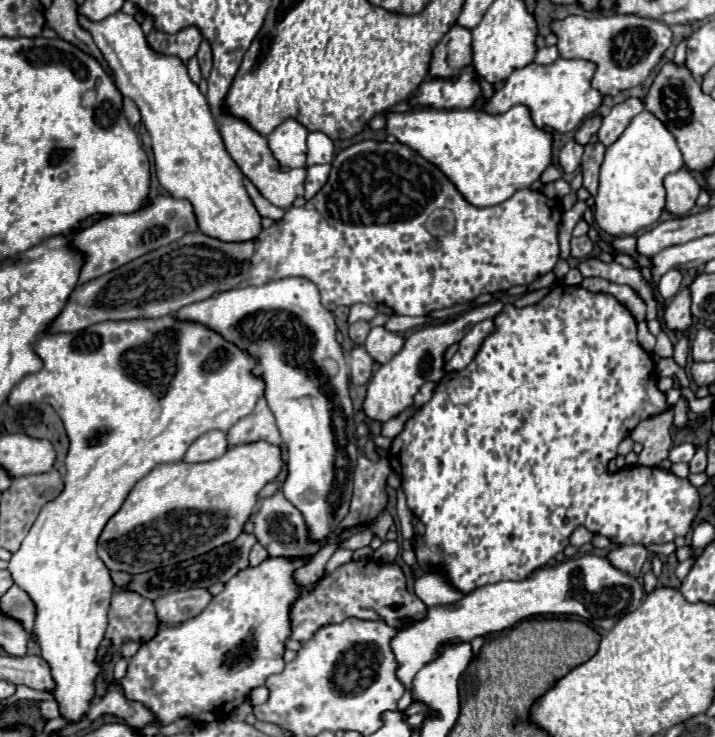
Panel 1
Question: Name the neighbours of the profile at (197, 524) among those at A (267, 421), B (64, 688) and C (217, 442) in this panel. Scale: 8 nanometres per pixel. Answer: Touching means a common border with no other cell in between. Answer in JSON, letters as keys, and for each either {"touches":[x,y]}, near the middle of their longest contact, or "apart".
{"A":{"touches":[256,441]},"B":{"touches":[121,506]},"C":{"touches":[206,461]}}

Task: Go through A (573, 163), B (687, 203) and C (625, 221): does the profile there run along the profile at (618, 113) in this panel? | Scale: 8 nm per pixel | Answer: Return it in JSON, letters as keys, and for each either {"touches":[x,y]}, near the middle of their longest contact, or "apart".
{"A":"apart","B":"apart","C":{"touches":[625,128]}}

